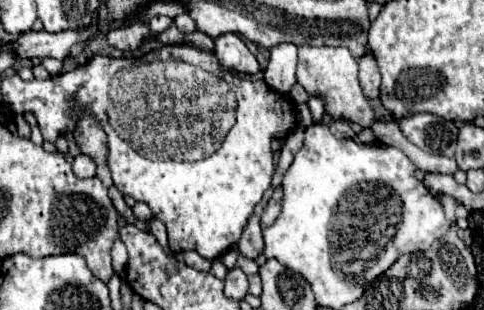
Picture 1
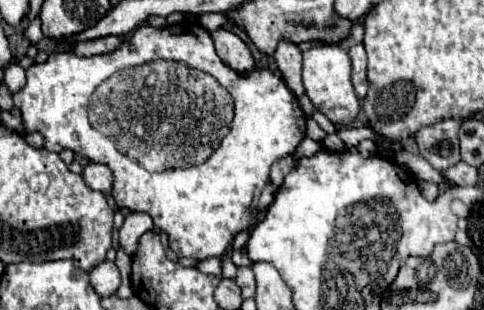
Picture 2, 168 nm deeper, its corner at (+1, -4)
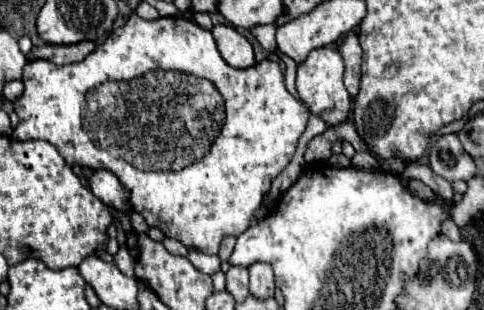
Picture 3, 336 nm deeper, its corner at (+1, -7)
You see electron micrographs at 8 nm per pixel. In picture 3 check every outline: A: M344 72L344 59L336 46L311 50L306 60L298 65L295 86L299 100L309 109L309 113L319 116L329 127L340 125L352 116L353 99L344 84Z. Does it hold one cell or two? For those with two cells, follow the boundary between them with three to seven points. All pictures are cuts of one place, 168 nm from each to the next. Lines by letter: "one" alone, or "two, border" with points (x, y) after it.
A: one

